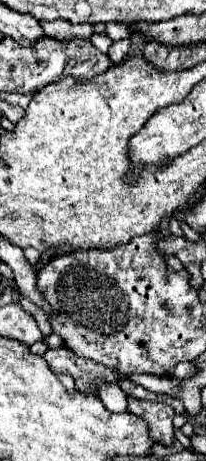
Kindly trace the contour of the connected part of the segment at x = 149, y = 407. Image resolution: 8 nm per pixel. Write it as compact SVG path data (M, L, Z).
M127 397L127 409L133 415L139 415L139 417L143 417L147 421L151 437L157 443L171 445L175 441L175 429L173 429L173 423L171 423L173 417L175 417L175 411L167 403Z

